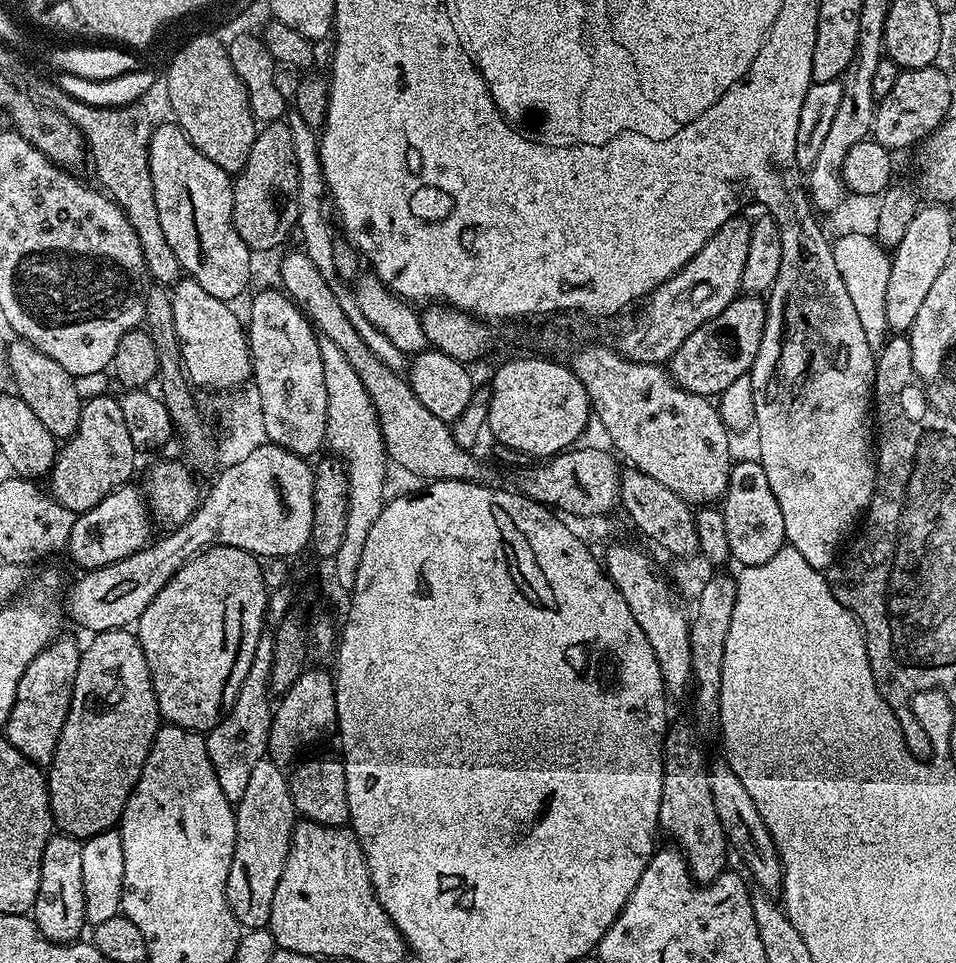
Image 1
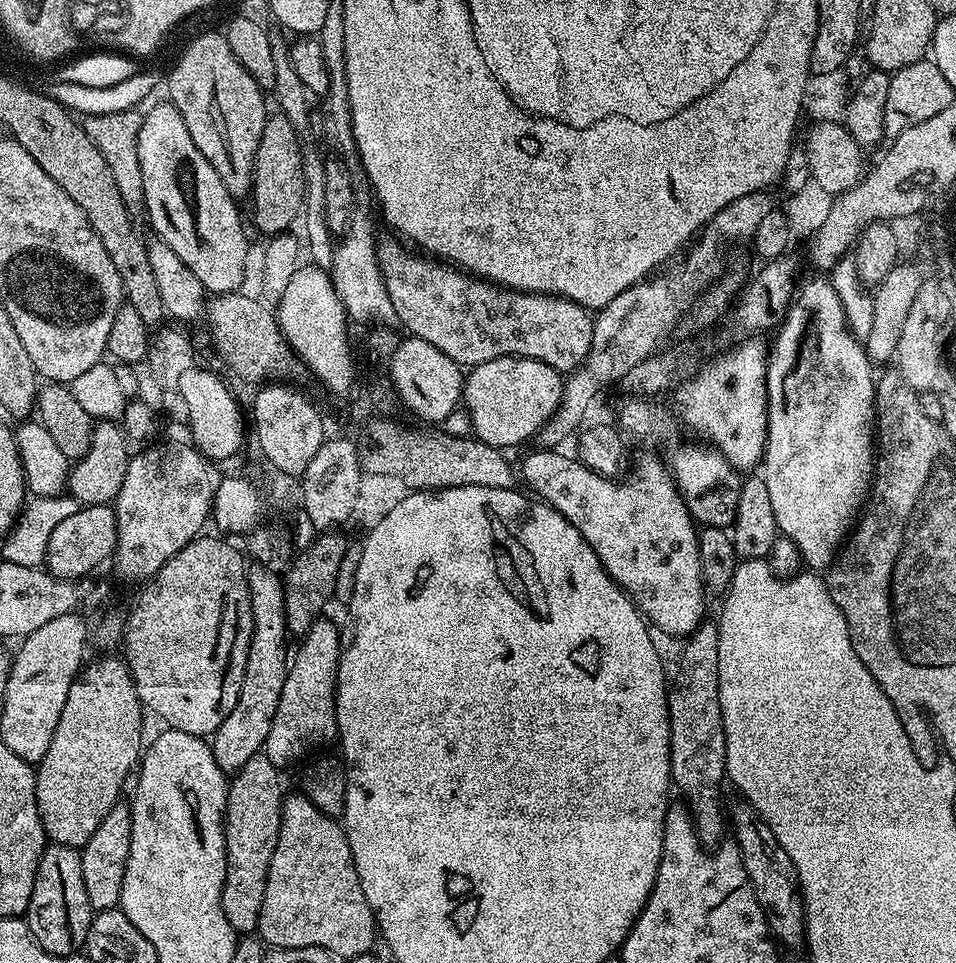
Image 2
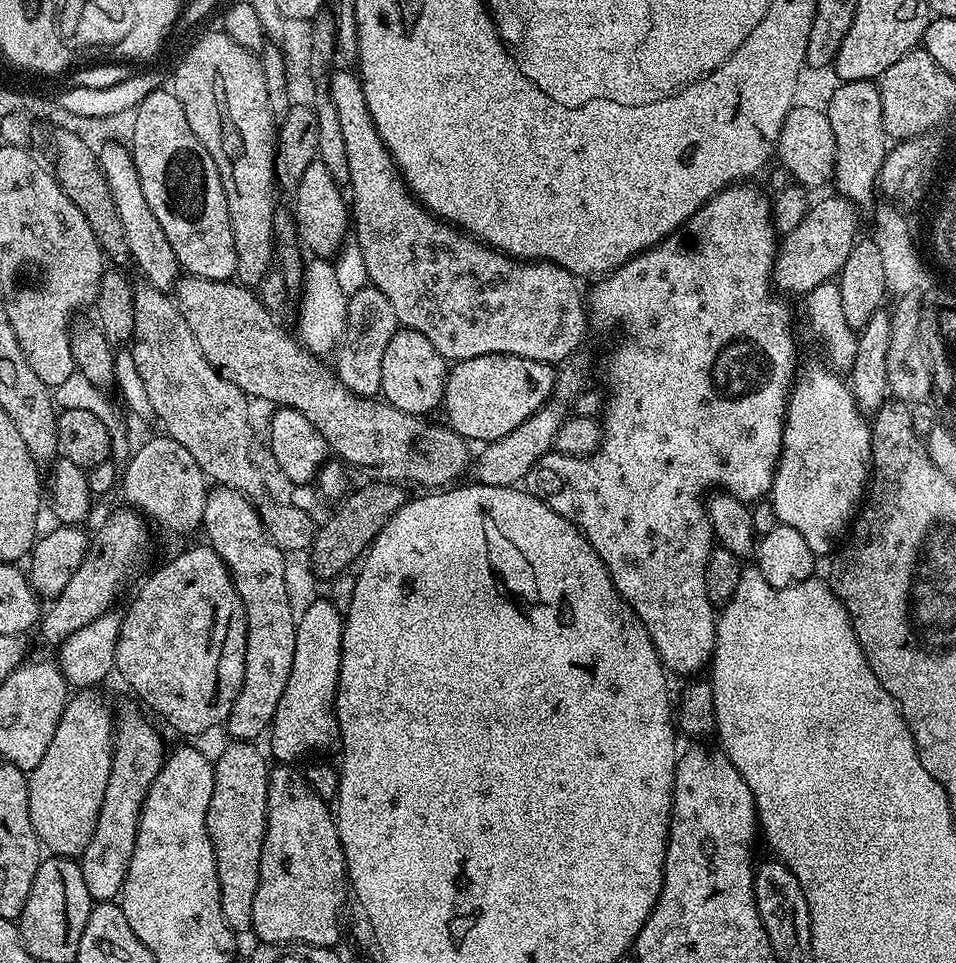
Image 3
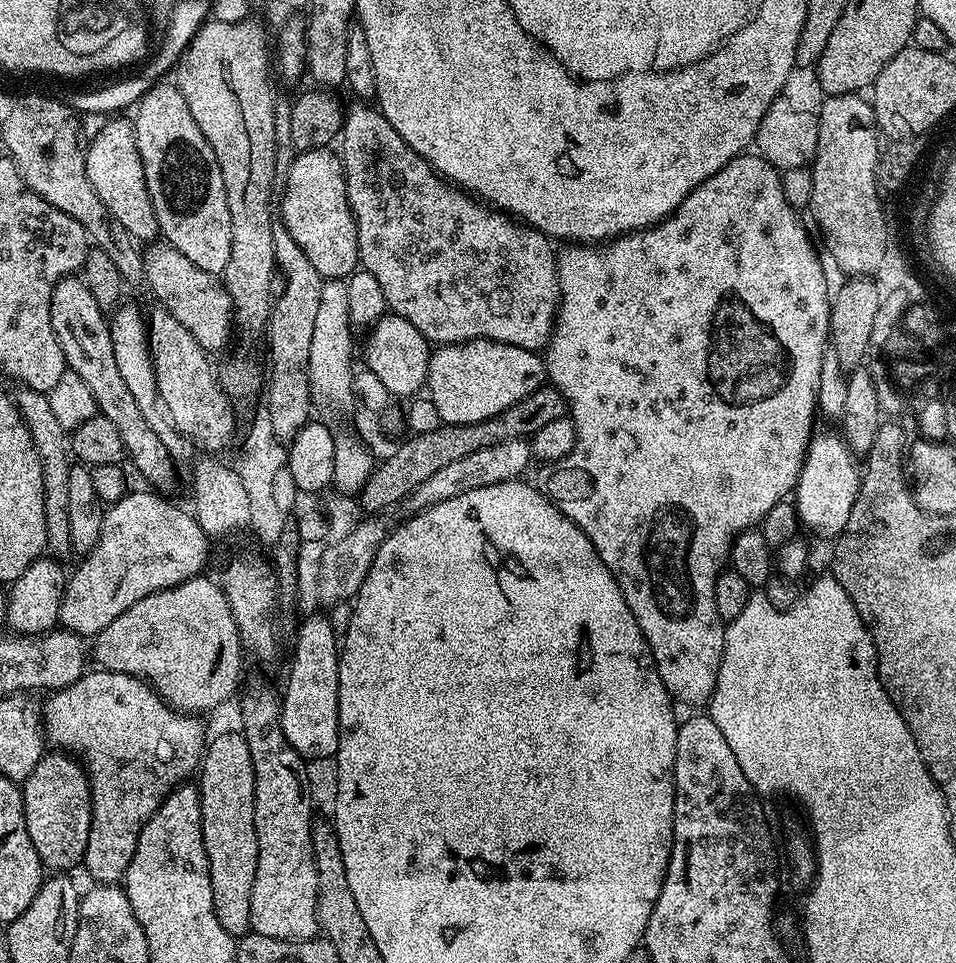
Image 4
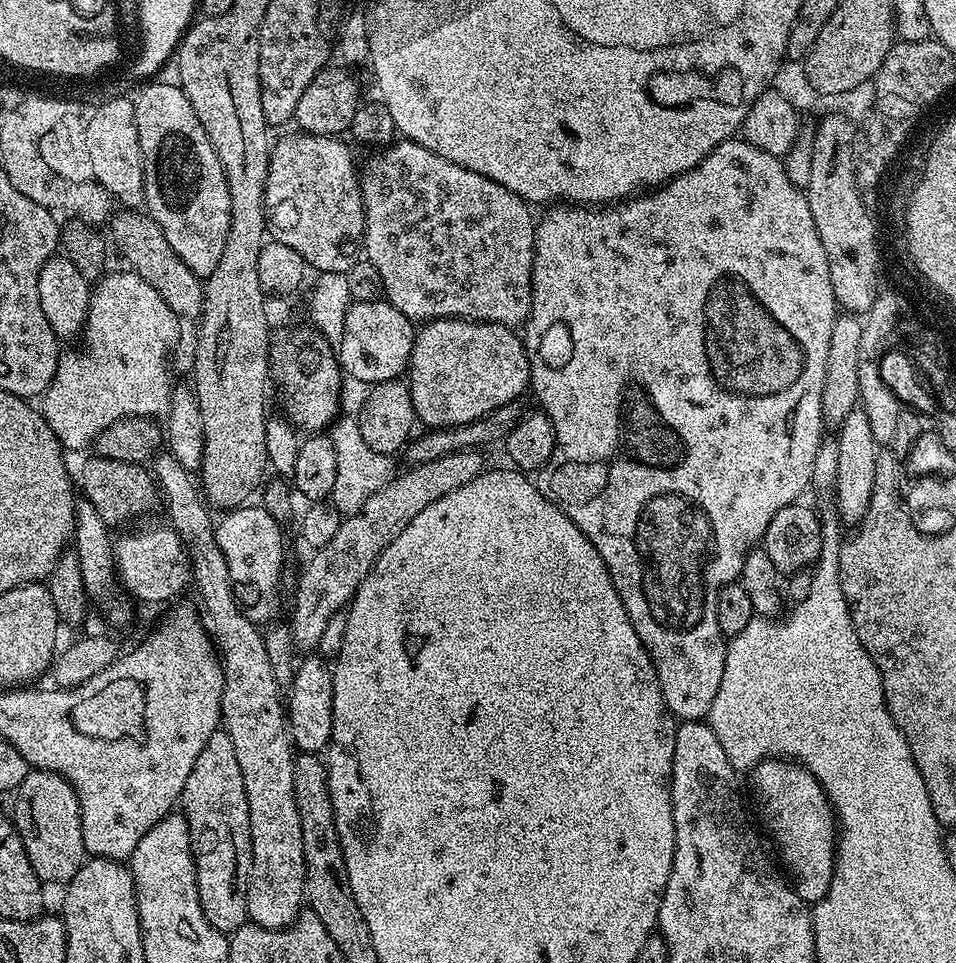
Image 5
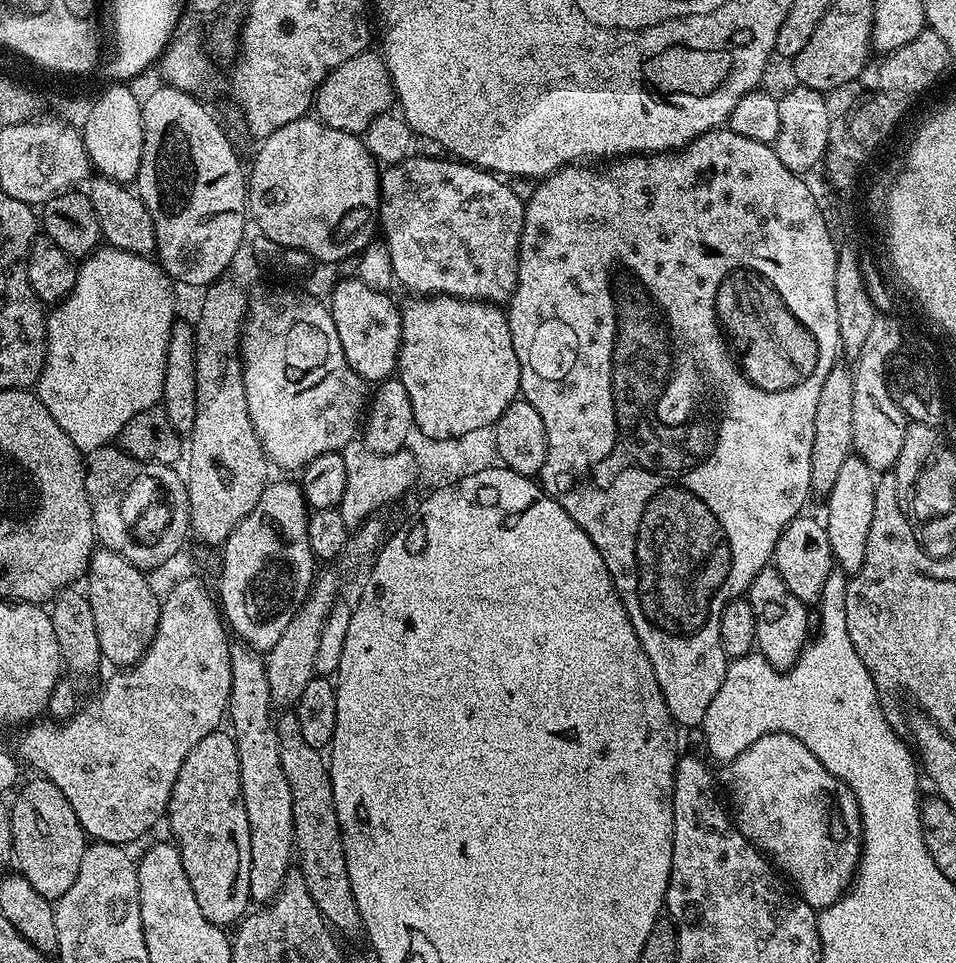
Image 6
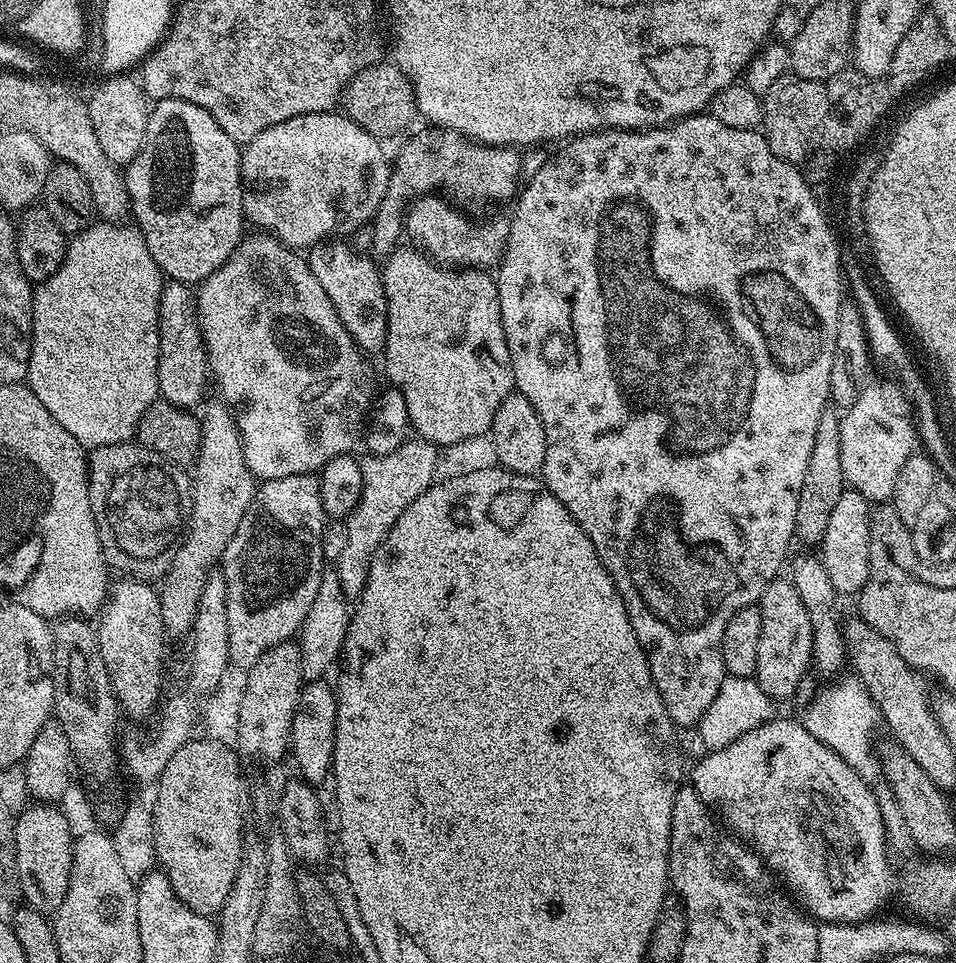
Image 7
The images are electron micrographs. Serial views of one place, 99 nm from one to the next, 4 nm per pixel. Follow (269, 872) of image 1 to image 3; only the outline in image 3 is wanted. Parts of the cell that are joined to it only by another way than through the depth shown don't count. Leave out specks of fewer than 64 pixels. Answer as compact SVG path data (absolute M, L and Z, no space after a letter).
M232 740L228 742L228 745L220 752L220 757L215 757L214 760L214 794L210 794L210 806L208 807L208 813L206 814L206 830L210 834L210 842L214 846L214 858L216 859L216 869L218 870L218 890L220 891L220 905L222 906L222 918L226 918L228 925L232 927L233 933L241 934L240 932L248 932L252 927L252 915L254 914L254 894L258 890L258 874L260 873L260 859L262 858L262 842L264 841L264 835L266 834L266 806L268 805L268 773L270 771L269 761L266 759L264 761L264 756L262 753L256 749L257 745L255 743L249 742L247 740Z

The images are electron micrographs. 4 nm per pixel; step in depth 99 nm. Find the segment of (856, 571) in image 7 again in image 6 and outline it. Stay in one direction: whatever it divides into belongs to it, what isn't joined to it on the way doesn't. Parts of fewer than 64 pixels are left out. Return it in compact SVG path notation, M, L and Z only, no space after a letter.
M853 454L842 462L834 490L826 497L828 520L826 527L830 538L830 550L835 567L845 574L860 569L862 558L866 558L866 538L870 538L870 521L874 519L874 498L878 487L877 473L864 461L864 457Z

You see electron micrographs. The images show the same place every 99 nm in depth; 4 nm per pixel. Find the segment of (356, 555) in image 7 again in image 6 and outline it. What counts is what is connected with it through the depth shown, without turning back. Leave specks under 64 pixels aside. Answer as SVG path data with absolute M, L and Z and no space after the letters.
M363 439L351 440L342 448L341 456L346 467L346 491L342 496L339 511L349 528L359 527L373 517L380 508L396 501L419 479L414 456L405 448L390 455L376 454L365 446Z

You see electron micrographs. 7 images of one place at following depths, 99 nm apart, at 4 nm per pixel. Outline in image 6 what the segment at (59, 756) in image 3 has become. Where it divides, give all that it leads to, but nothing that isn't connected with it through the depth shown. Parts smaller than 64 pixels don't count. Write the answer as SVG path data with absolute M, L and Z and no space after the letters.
M35 779L24 789L21 787L15 793L16 801L10 804L12 860L15 871L24 876L42 898L55 902L70 890L70 886L74 886L74 878L78 878L86 837L78 822L78 814L74 814L74 806L66 802L66 794L62 794L54 782Z

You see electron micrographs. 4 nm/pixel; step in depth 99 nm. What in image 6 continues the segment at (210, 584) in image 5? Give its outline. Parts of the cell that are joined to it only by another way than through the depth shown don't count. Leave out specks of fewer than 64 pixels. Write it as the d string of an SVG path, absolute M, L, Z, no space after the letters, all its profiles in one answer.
M243 642L232 644L232 689L226 713L230 724L232 720L231 731L236 741L242 798L246 806L246 818L250 822L250 894L260 906L280 893L282 882L294 864L296 843L290 782L286 782L286 774L282 774L280 765L274 705L270 682L266 682L264 662L265 657L255 652L250 645Z

